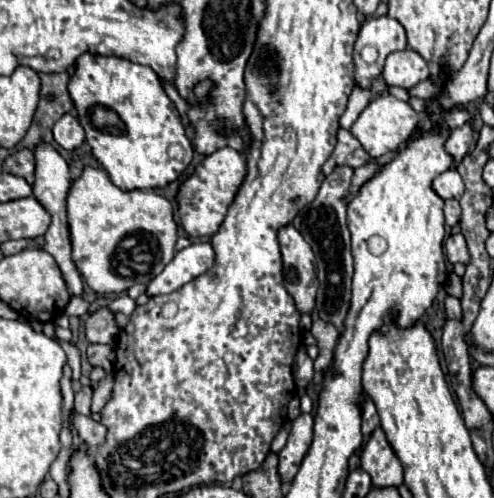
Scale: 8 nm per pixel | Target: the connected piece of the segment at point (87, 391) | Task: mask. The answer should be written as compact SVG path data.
M84 386L78 394L76 394L76 400L74 400L74 410L78 414L84 414L84 416L91 415L91 400L93 390L90 386Z

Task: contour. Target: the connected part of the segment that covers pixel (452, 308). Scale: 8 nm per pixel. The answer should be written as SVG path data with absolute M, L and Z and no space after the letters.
M448 294L444 304L446 304L446 316L448 318L462 318L462 308L460 308L460 300L458 298Z

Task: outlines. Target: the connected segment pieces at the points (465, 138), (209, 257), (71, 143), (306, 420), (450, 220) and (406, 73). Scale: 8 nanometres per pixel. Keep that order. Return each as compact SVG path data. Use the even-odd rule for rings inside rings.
M464 124L462 128L456 128L456 130L450 132L450 136L448 136L446 144L444 144L446 152L454 158L450 170L456 170L458 168L458 164L462 162L462 158L468 154L472 142L474 142L474 136L472 136L470 124Z
M194 242L188 248L180 250L172 262L148 284L146 294L158 296L158 294L170 294L190 280L202 276L214 266L214 250L208 242Z
M64 114L52 128L54 132L54 140L56 144L60 144L64 150L74 150L84 142L84 128L80 126L80 122L70 116Z
M300 414L292 422L288 442L278 454L278 458L280 458L278 472L280 472L284 482L290 482L300 468L300 462L302 462L308 446L310 446L310 440L312 440L312 424L314 424L312 414Z
M446 200L444 202L444 216L446 216L446 224L450 228L458 224L460 214L462 214L462 208L460 208L460 202L458 200Z
M414 50L392 52L384 64L384 80L388 86L412 88L422 80L430 78L428 62Z

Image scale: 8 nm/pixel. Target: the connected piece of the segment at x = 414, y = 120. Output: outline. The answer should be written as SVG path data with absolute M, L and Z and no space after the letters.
M392 94L380 96L376 100L372 100L358 116L358 120L354 122L354 126L350 128L350 132L360 140L360 144L364 146L364 150L372 156L372 158L380 158L386 152L394 152L400 148L400 144L406 144L408 138L412 136L412 132L418 128L418 114L414 112L414 108L408 102L402 102L398 98L394 98Z

